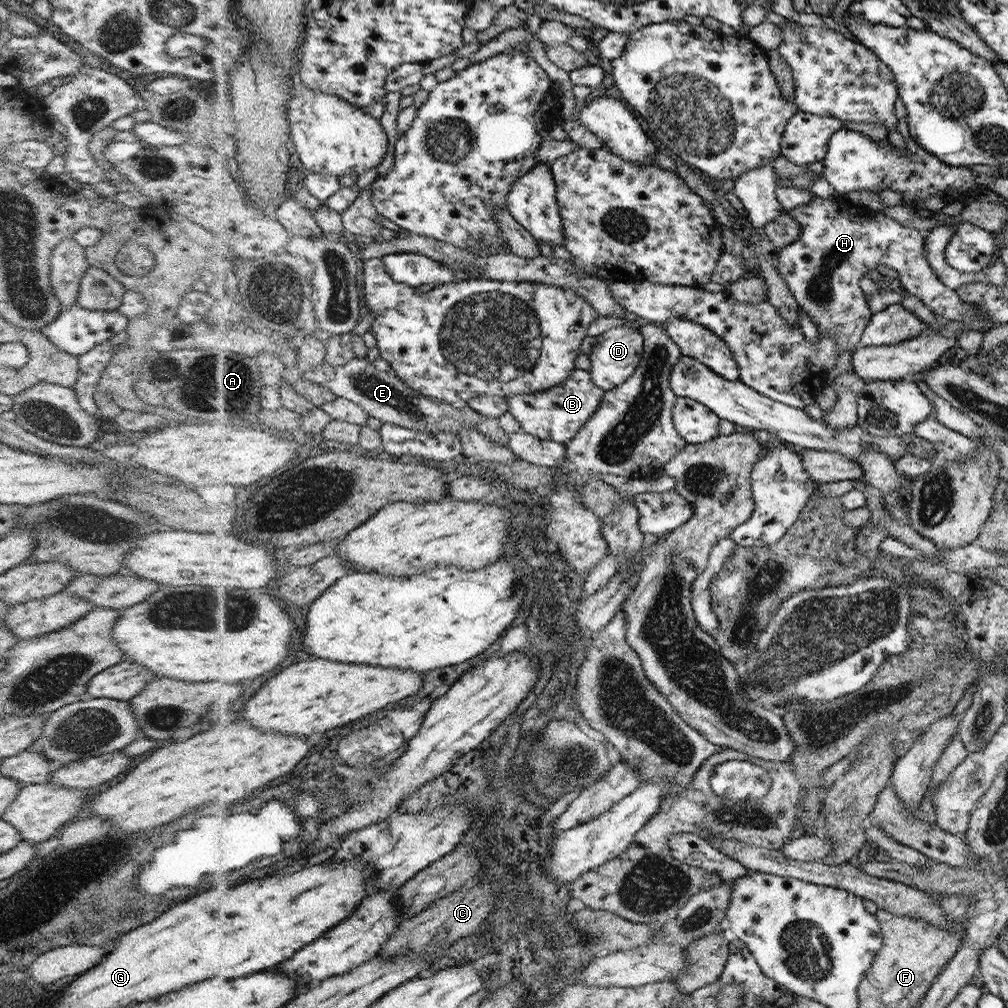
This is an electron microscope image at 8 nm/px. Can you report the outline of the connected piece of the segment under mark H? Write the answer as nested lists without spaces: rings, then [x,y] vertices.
[[[816,195],[808,204],[787,210],[787,213],[798,221],[801,232],[798,240],[778,250],[776,269],[786,281],[798,307],[816,324],[819,333],[833,332],[837,336],[835,346],[840,354],[858,348],[862,342],[864,329],[867,328],[866,324],[870,324],[870,316],[873,313],[868,310],[868,304],[866,304],[864,294],[860,290],[860,278],[864,278],[870,270],[877,270],[878,266],[888,266],[888,268],[896,270],[900,275],[902,288],[930,306],[930,309],[938,317],[949,318],[949,320],[956,319],[960,323],[967,324],[971,330],[983,333],[996,327],[995,322],[984,312],[981,312],[981,317],[976,317],[980,310],[962,302],[959,294],[955,290],[949,289],[936,276],[924,254],[924,238],[920,236],[920,232],[914,228],[902,226],[890,213],[854,206],[843,196],[826,199]]]

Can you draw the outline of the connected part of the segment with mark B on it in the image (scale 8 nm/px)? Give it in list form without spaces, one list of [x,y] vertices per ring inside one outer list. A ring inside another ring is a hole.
[[[576,368],[563,384],[532,394],[506,396],[506,402],[509,406],[508,412],[520,423],[524,432],[530,433],[541,442],[554,441],[565,444],[594,416],[605,393],[605,390],[595,385],[590,371]]]

